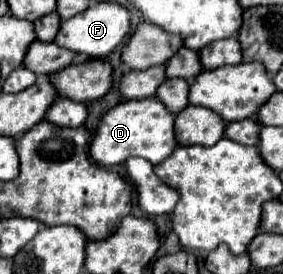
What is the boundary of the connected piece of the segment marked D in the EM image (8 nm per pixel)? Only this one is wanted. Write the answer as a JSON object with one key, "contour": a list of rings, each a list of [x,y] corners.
{"contour":[[[158,98],[124,100],[102,114],[90,142],[90,156],[96,164],[102,166],[122,164],[130,156],[140,156],[152,164],[160,164],[176,148],[176,138],[172,128],[174,128],[174,116],[162,106]]]}

